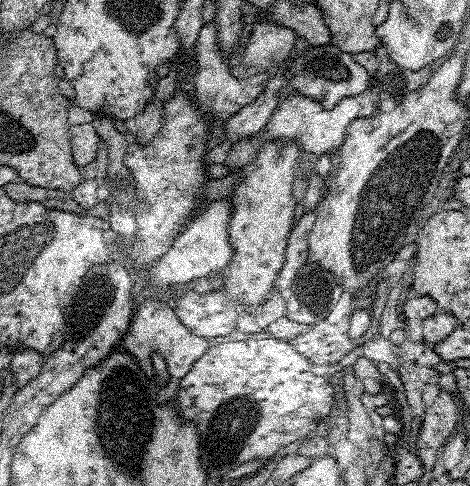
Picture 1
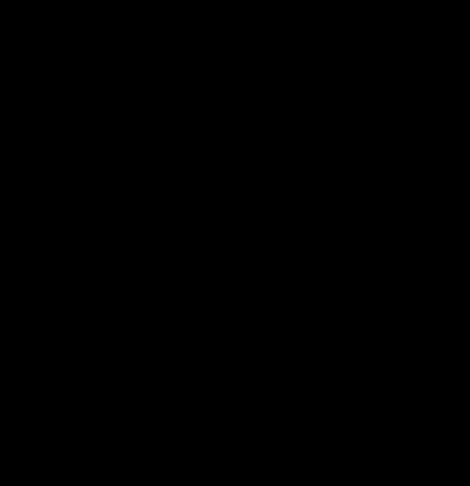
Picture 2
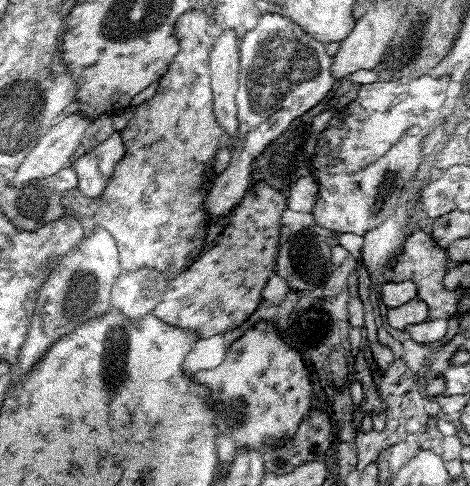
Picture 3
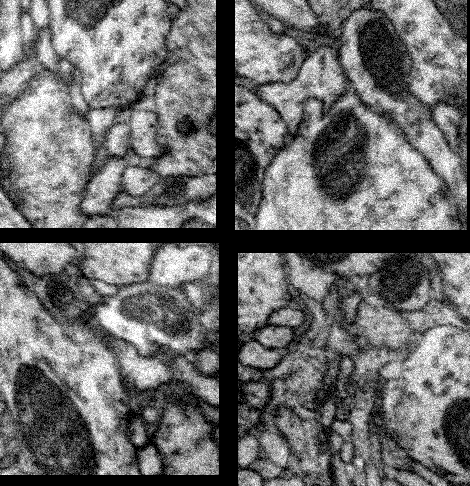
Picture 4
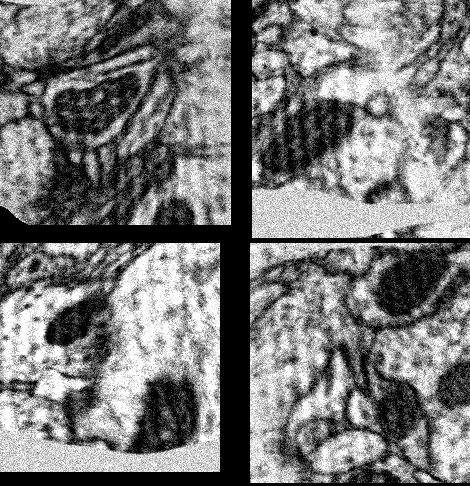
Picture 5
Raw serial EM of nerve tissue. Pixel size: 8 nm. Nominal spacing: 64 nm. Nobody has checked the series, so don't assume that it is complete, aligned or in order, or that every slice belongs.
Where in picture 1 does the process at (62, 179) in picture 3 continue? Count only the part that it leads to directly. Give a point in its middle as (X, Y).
(85, 196)

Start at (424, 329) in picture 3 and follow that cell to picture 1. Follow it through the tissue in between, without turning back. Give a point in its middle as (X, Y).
(463, 343)

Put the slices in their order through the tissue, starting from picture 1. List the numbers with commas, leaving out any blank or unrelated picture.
1, 4, 5, 3

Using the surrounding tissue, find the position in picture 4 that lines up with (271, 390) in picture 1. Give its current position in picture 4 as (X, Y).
(434, 395)

